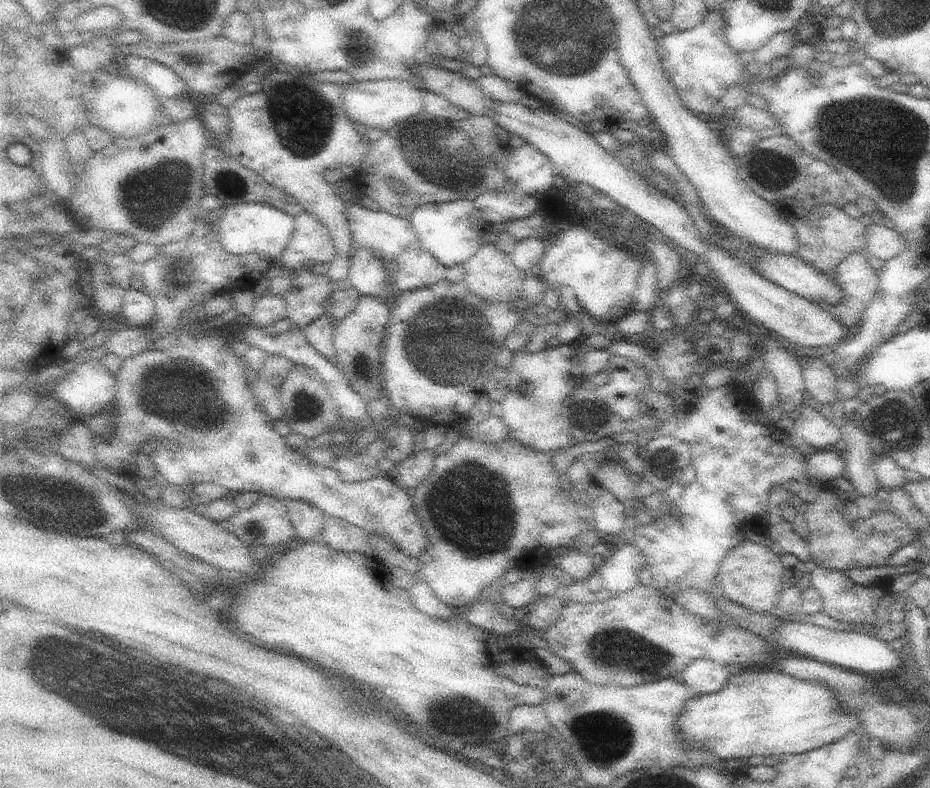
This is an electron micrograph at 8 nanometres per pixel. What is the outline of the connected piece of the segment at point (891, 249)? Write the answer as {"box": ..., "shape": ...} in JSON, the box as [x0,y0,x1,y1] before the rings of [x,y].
{"box":[864,223,906,261],"shape":[[[872,223],[866,230],[866,249],[864,254],[869,261],[888,260],[896,258],[904,252],[906,241],[896,229],[889,229],[885,225]]]}

